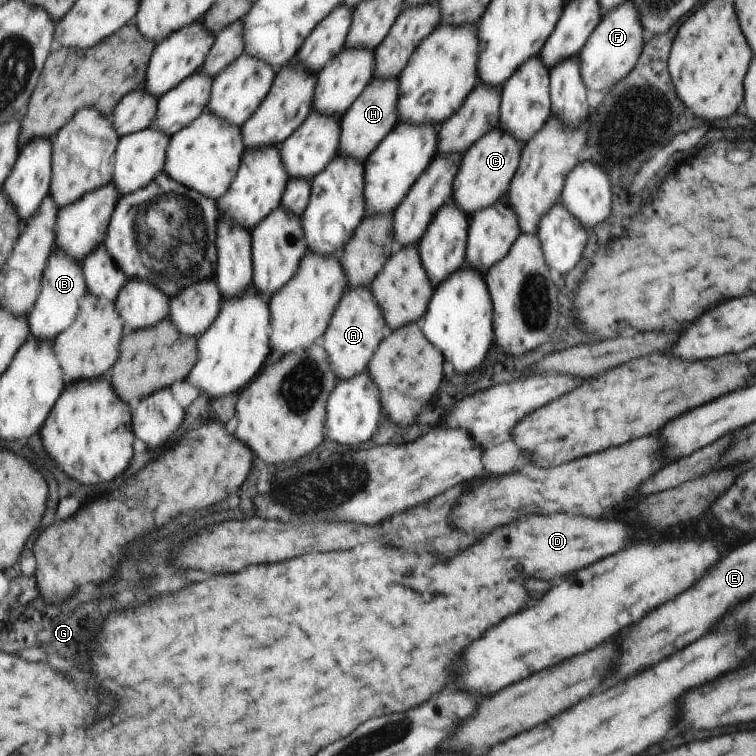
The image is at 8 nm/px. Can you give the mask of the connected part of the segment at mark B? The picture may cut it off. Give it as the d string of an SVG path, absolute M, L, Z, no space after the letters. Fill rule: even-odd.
M54 248L44 272L41 294L28 315L32 336L41 342L54 341L62 332L71 328L77 318L77 312L81 308L79 300L85 294L88 294L88 288L82 262L73 260L63 250Z

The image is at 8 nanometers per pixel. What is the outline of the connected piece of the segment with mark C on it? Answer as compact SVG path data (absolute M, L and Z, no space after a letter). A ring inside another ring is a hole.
M487 132L471 152L463 154L463 168L459 168L459 180L455 180L455 196L451 200L463 208L463 212L477 212L498 202L508 191L517 172L525 144L515 140L511 132Z

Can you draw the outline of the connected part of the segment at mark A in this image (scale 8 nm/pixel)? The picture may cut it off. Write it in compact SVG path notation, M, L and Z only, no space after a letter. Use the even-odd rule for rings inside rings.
M367 286L345 289L321 336L335 376L339 376L339 380L347 380L366 372L378 344L389 333L383 310L379 308L378 301L370 289Z

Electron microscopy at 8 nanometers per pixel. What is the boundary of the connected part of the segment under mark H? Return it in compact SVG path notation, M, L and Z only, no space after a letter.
M393 76L393 78L371 78L369 85L354 100L353 106L345 111L339 120L341 132L336 158L347 156L351 160L359 160L362 164L366 156L397 122L397 98L399 98L398 76Z

